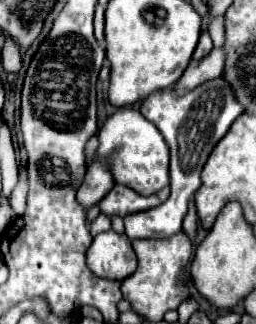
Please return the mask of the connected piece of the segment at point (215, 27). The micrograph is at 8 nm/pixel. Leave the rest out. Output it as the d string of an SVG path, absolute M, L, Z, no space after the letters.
M217 17L211 25L209 25L209 35L213 39L215 47L221 47L225 41L225 29L223 29L223 17Z

